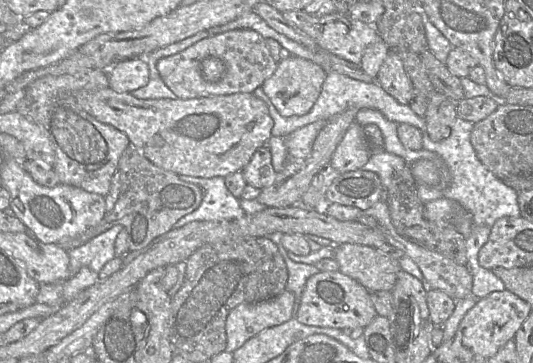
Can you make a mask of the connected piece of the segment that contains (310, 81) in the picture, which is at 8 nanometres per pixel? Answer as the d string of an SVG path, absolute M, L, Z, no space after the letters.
M284 55L277 63L273 75L264 81L261 88L283 117L302 116L314 106L326 77L327 72L318 64L300 57Z

